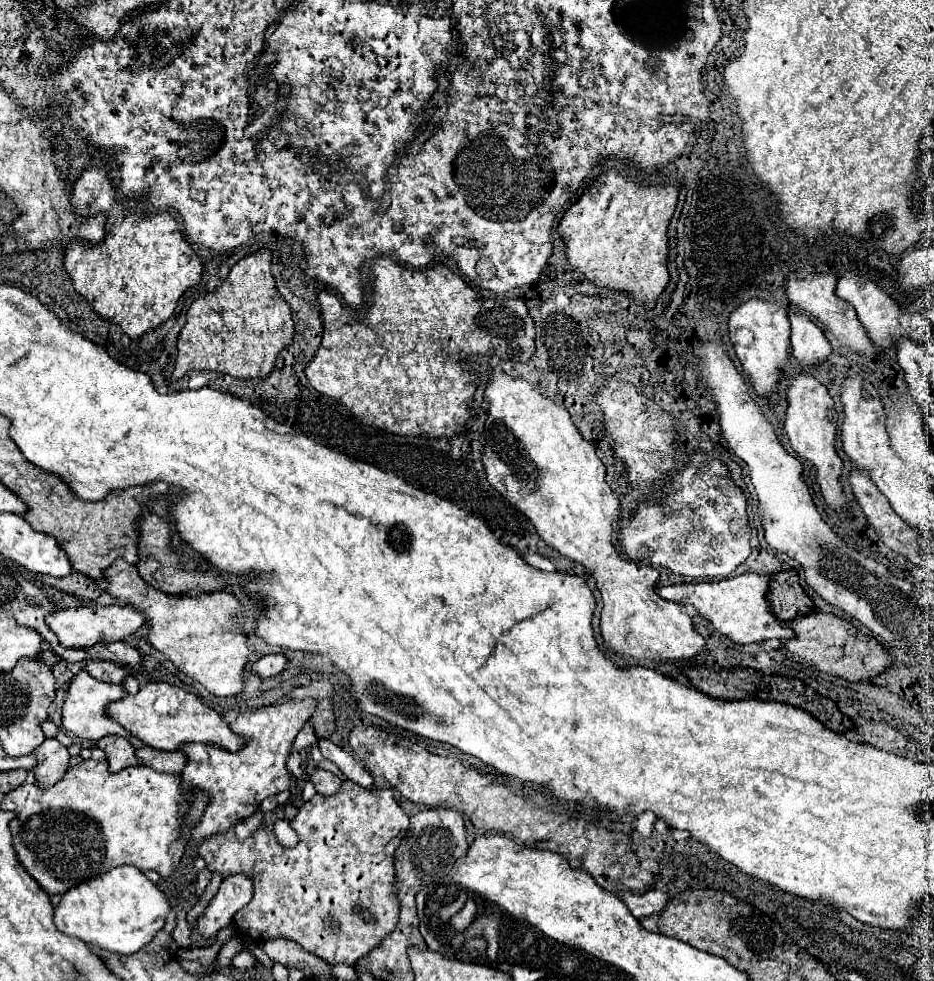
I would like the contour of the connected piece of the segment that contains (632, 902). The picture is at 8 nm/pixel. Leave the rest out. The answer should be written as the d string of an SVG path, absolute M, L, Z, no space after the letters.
M649 889L643 895L619 893L619 899L625 901L629 911L637 919L645 919L645 917L649 917L653 913L661 913L669 903L669 895L665 891L659 891L659 889Z

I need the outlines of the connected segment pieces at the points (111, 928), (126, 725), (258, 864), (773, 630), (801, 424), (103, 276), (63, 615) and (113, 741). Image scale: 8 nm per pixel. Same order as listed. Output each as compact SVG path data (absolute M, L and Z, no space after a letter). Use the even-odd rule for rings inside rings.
M123 865L69 889L55 909L55 925L61 933L77 937L101 949L131 955L153 941L155 933L165 927L171 911L167 893L151 883L137 867Z
M147 683L137 695L125 695L119 701L107 705L107 715L121 723L125 731L159 751L175 751L183 743L211 743L227 751L237 751L243 747L243 739L235 735L229 725L211 707L203 705L193 693L173 687L169 683Z
M343 781L341 789L331 797L317 793L299 809L297 817L289 823L299 835L299 843L295 847L283 847L277 841L275 831L269 825L261 825L247 839L237 839L231 827L227 835L215 835L215 839L205 839L203 843L199 843L197 853L205 859L207 869L219 873L221 877L237 873L251 877L255 891L253 899L233 917L235 927L243 937L253 941L271 941L283 937L295 941L307 953L313 953L323 961L351 965L367 955L371 947L379 945L379 939L389 935L399 919L393 855L407 833L409 817L401 811L389 789L363 789L357 783ZM355 907L371 911L375 921L365 923L353 911ZM329 919L333 919L337 927L331 927L327 923Z
M743 573L739 577L707 583L689 583L689 585L669 585L657 587L657 595L675 603L689 603L705 617L721 635L729 637L735 643L759 643L765 639L793 639L793 631L783 627L781 621L769 611L767 603L769 577L759 573Z
M799 373L789 381L787 401L789 401L789 407L787 407L787 419L785 419L785 433L789 437L793 451L815 465L817 483L821 485L821 493L827 505L839 513L849 513L849 499L843 493L843 485L839 481L843 461L835 451L837 411L831 395L827 393L827 387L821 385L813 375Z
M103 167L83 171L71 193L73 211L81 217L107 215L105 241L89 245L73 241L63 257L73 289L95 309L101 319L113 321L129 337L141 337L149 329L165 323L179 297L201 281L201 261L183 239L177 221L169 213L133 215L115 199L113 185Z
M109 605L109 607L79 607L79 609L55 609L51 615L47 615L47 625L49 629L57 635L61 647L67 649L77 649L77 647L93 647L97 641L111 643L125 639L139 631L145 623L145 617L131 609L131 607L119 607L119 605Z
M107 735L107 737L99 739L99 743L95 743L95 747L99 747L103 753L107 753L111 773L115 773L115 769L125 769L125 767L141 763L135 757L135 747L123 737Z

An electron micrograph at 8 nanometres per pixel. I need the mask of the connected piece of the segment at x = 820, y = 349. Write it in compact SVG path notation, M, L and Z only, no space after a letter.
M789 315L791 321L791 347L793 357L805 367L811 369L821 365L831 355L831 345L823 331L805 315Z

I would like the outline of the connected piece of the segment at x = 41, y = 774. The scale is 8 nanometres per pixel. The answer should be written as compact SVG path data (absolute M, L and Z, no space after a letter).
M45 739L43 745L35 751L39 763L33 767L35 783L43 789L53 787L67 771L69 753L57 739Z

